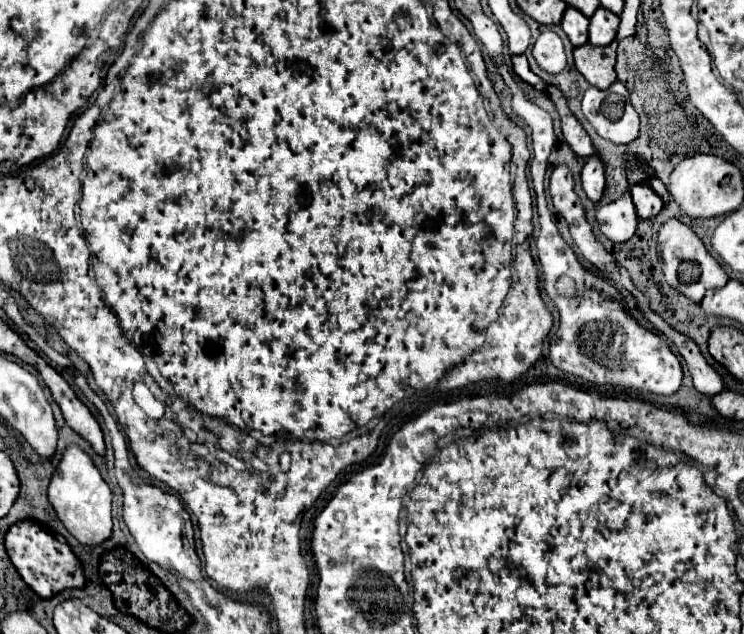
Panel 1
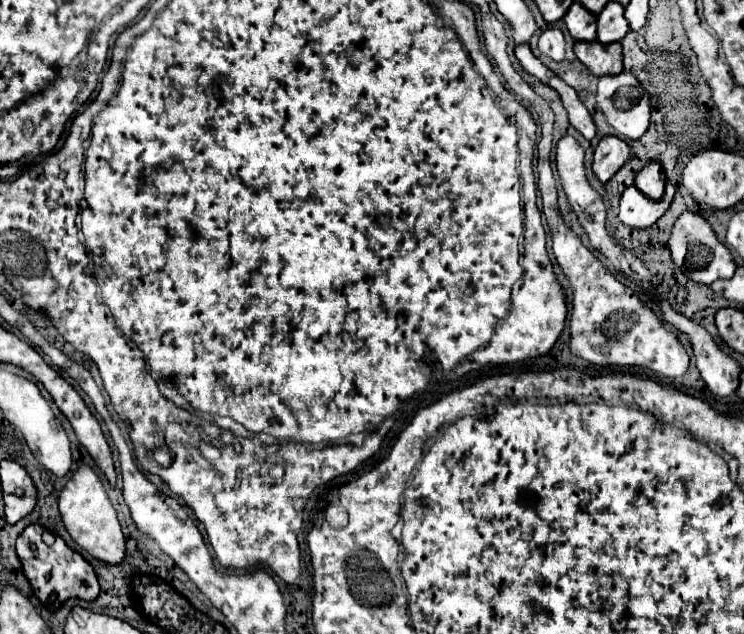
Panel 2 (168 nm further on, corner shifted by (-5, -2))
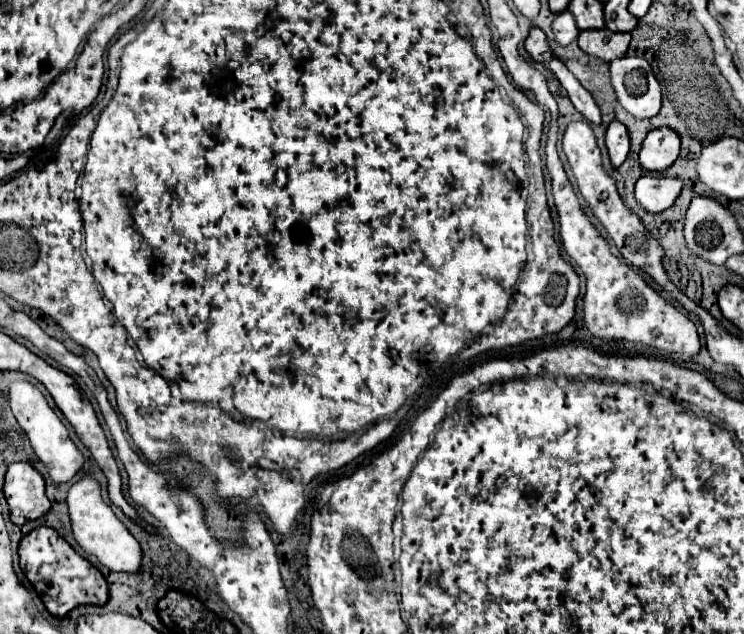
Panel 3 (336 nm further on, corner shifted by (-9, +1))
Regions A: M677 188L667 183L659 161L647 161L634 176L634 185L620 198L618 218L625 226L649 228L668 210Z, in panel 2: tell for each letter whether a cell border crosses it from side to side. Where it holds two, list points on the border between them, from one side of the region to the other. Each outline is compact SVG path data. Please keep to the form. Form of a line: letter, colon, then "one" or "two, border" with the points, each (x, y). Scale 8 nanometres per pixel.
A: two, border (666, 182), (663, 193), (657, 198), (649, 197), (635, 185), (632, 185)

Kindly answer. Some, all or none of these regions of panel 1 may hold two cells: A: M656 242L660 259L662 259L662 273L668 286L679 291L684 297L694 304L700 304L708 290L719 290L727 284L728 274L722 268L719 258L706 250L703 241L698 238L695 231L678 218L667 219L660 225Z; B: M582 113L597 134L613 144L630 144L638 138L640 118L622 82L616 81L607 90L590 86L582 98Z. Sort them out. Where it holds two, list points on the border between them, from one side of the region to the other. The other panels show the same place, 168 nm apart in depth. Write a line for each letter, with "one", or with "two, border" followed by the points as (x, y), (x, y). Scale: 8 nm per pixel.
A: one
B: one

